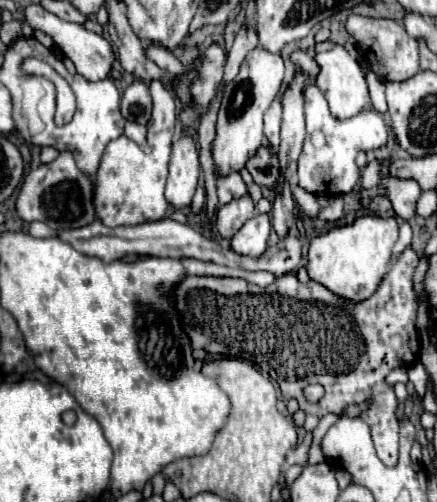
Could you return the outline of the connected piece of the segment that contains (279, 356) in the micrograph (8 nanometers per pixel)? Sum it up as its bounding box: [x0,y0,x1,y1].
[174,246,420,466]

